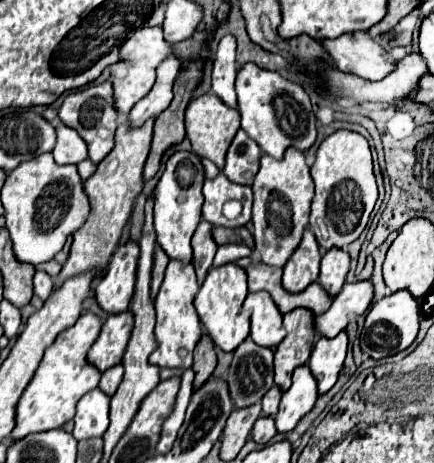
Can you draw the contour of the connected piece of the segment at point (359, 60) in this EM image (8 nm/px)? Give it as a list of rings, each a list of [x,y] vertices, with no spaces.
[[[344,34],[332,42],[322,42],[322,46],[332,54],[334,64],[340,72],[360,76],[364,80],[376,82],[388,76],[394,68],[378,64],[396,64],[402,60],[404,50],[400,46],[384,48],[374,42],[368,34]]]

